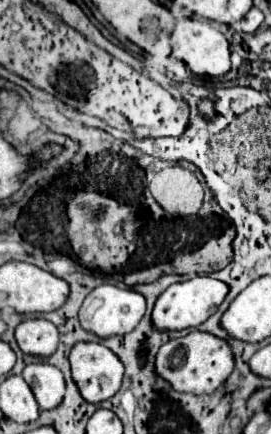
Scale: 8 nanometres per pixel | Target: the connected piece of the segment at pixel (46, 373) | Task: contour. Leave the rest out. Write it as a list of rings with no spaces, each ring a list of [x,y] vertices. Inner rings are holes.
[[[29,364],[21,376],[31,386],[41,410],[53,410],[59,406],[65,394],[65,380],[59,368],[51,364]]]

